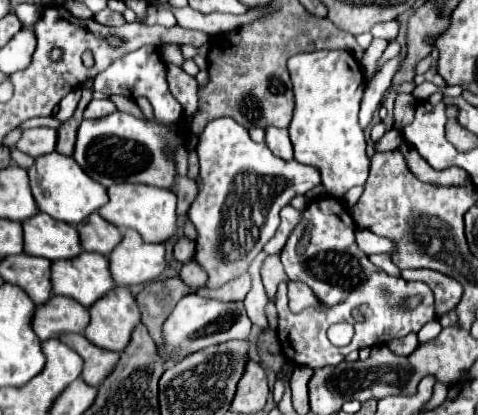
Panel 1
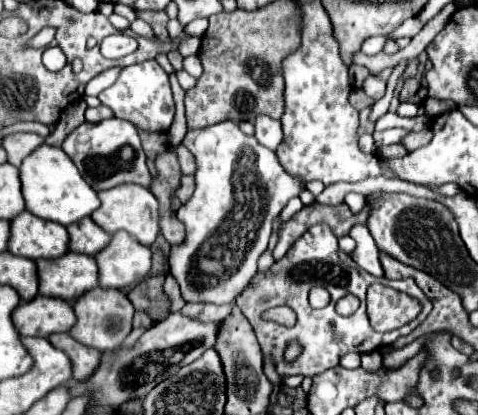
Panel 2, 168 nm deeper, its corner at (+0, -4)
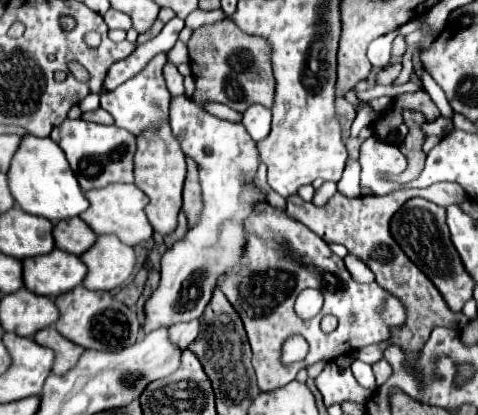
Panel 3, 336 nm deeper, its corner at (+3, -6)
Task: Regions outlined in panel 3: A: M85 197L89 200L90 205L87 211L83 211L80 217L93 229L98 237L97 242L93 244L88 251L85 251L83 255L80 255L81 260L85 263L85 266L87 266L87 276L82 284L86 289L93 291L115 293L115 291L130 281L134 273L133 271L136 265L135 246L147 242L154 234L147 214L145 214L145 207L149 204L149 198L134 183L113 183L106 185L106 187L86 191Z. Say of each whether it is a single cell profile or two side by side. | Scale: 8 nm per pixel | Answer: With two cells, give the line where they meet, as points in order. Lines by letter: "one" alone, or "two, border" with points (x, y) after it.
A: two, border (98, 236), (111, 233), (121, 241), (134, 247)

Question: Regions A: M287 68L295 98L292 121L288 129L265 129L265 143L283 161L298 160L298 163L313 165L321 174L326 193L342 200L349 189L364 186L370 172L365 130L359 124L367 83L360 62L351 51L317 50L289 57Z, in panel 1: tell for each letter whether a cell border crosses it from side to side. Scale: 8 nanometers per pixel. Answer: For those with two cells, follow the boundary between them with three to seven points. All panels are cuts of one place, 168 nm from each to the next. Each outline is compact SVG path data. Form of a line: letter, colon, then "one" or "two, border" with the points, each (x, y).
A: two, border (288, 129), (291, 144), (294, 159)

